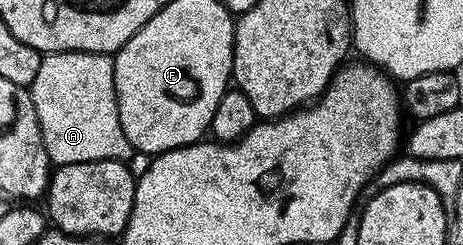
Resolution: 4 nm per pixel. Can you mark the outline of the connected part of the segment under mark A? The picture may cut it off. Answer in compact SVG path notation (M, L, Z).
M48 53L40 63L40 72L28 87L30 98L36 107L36 119L40 123L42 142L48 151L51 166L88 163L89 161L125 161L135 156L124 131L120 127L120 115L114 86L114 59L105 53Z

